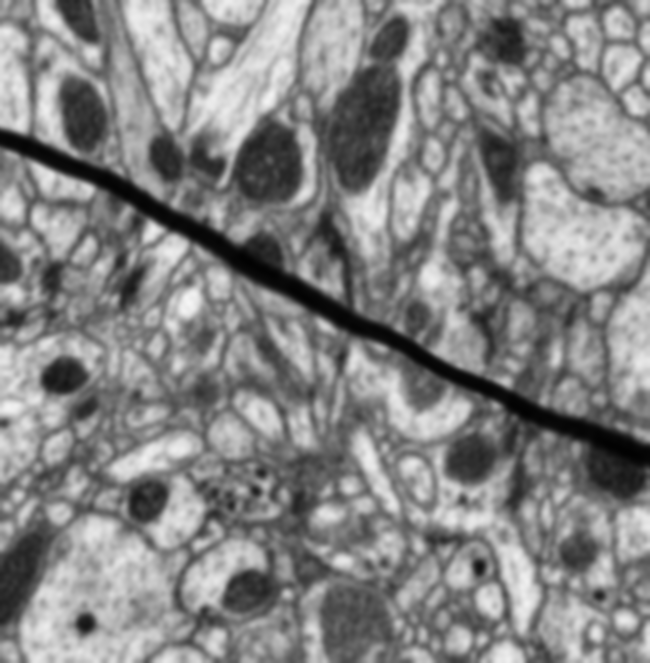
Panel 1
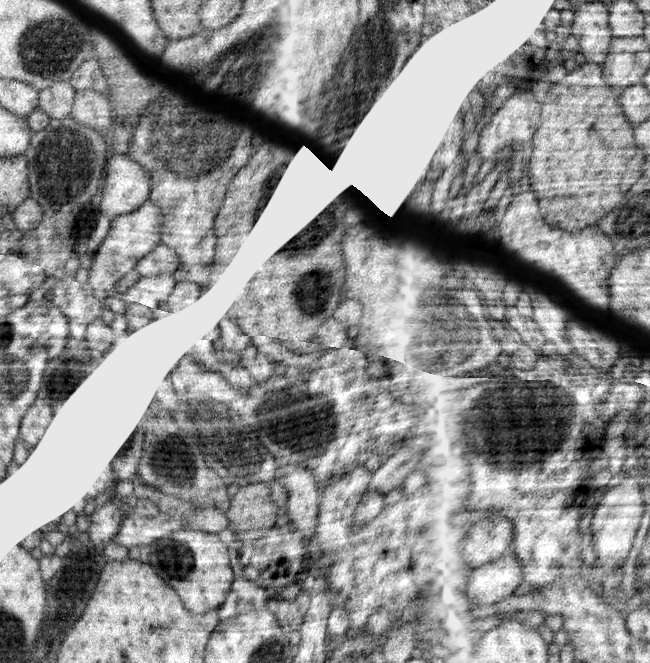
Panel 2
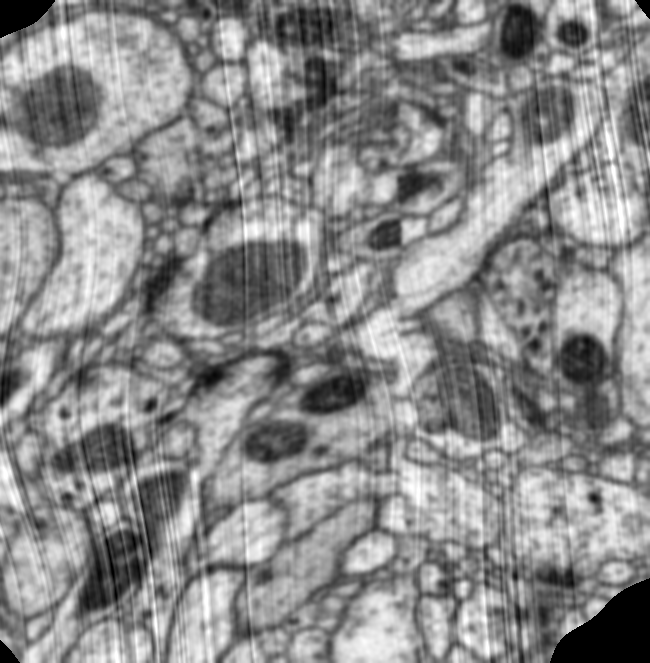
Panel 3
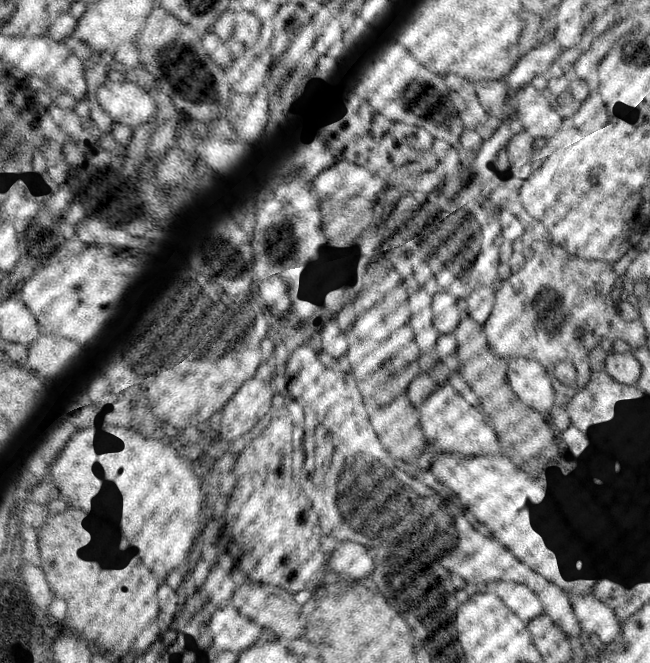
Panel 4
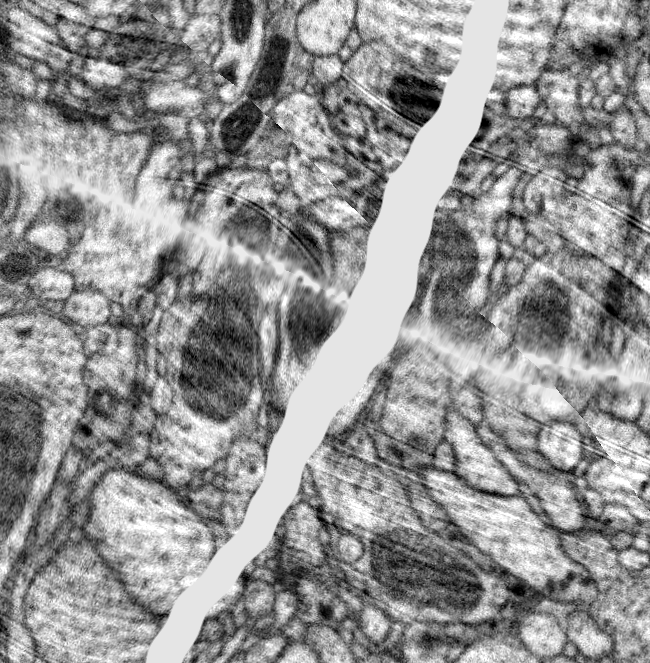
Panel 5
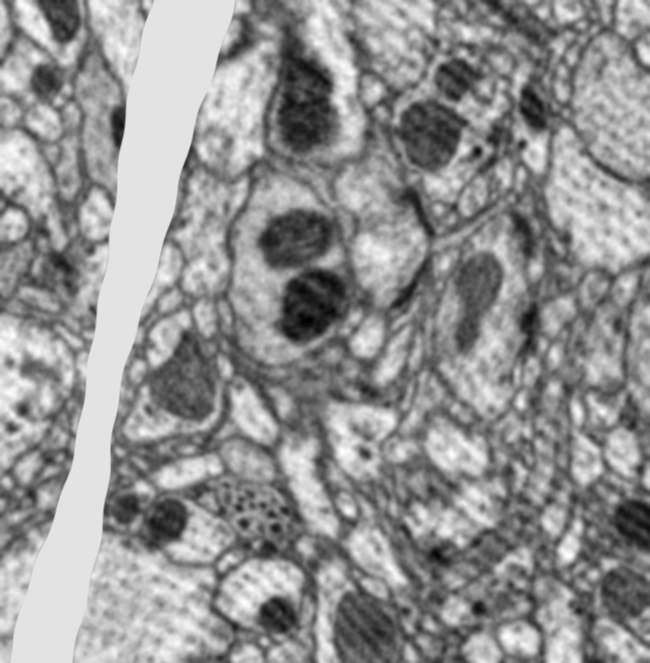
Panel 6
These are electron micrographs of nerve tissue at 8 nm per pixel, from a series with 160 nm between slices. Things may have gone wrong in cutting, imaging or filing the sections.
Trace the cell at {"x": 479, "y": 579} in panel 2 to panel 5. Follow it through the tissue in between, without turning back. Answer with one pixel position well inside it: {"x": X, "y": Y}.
{"x": 102, "y": 75}

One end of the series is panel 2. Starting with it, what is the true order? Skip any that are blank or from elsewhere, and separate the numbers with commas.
2, 1, 6, 3, 4, 5

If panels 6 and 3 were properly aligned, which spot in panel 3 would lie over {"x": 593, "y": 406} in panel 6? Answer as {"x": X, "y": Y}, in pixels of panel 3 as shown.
{"x": 210, "y": 120}

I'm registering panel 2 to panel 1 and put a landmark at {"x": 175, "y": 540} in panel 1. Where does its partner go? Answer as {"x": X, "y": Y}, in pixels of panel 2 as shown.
{"x": 208, "y": 607}

